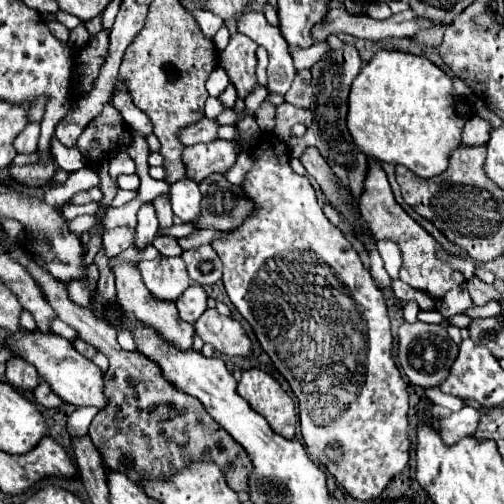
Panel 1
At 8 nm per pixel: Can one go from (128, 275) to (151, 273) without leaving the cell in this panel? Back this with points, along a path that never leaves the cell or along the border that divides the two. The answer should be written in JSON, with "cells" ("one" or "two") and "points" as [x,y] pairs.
{"cells":"two","points":[[137,264],[139,275],[142,275],[147,291],[156,300],[176,303]]}

